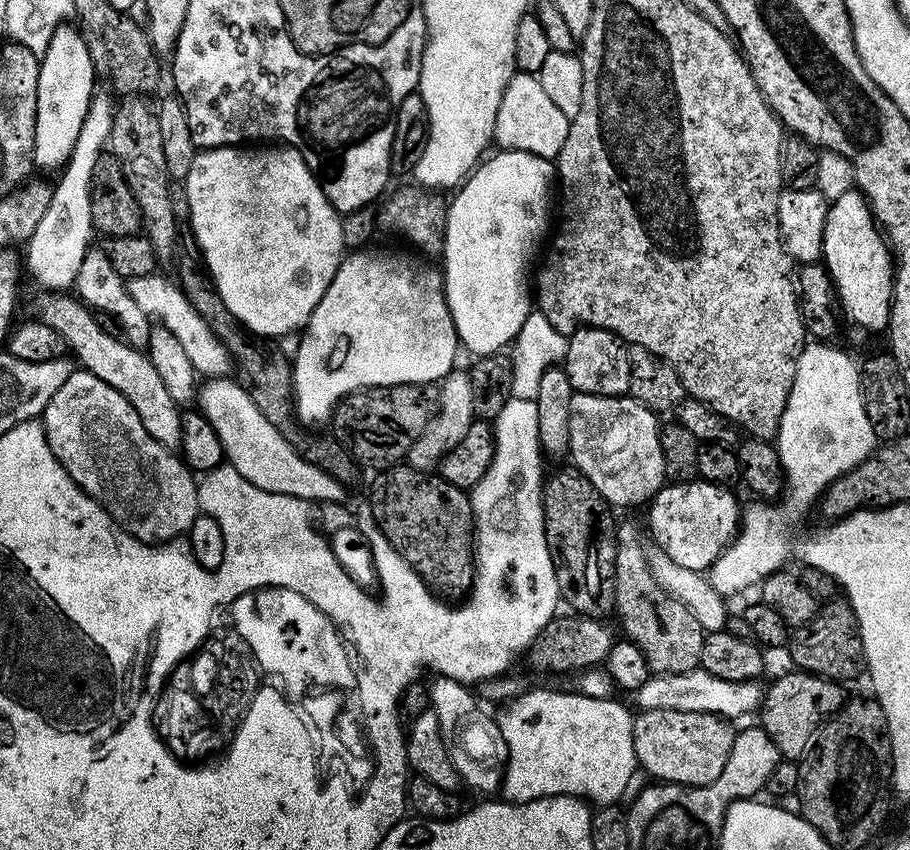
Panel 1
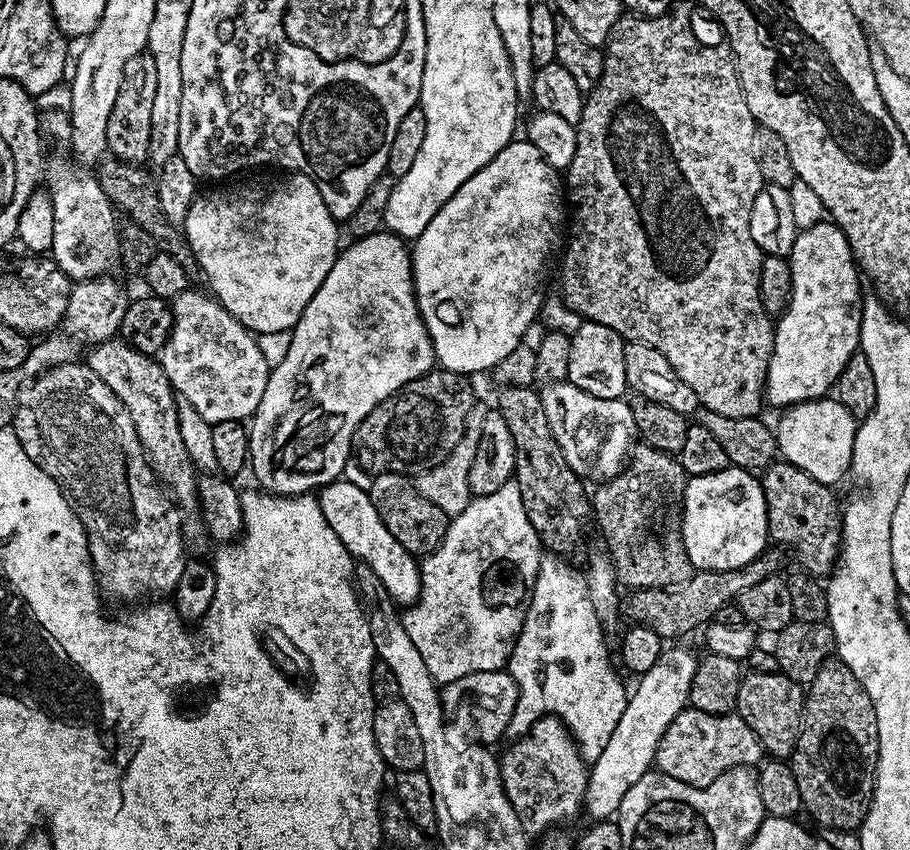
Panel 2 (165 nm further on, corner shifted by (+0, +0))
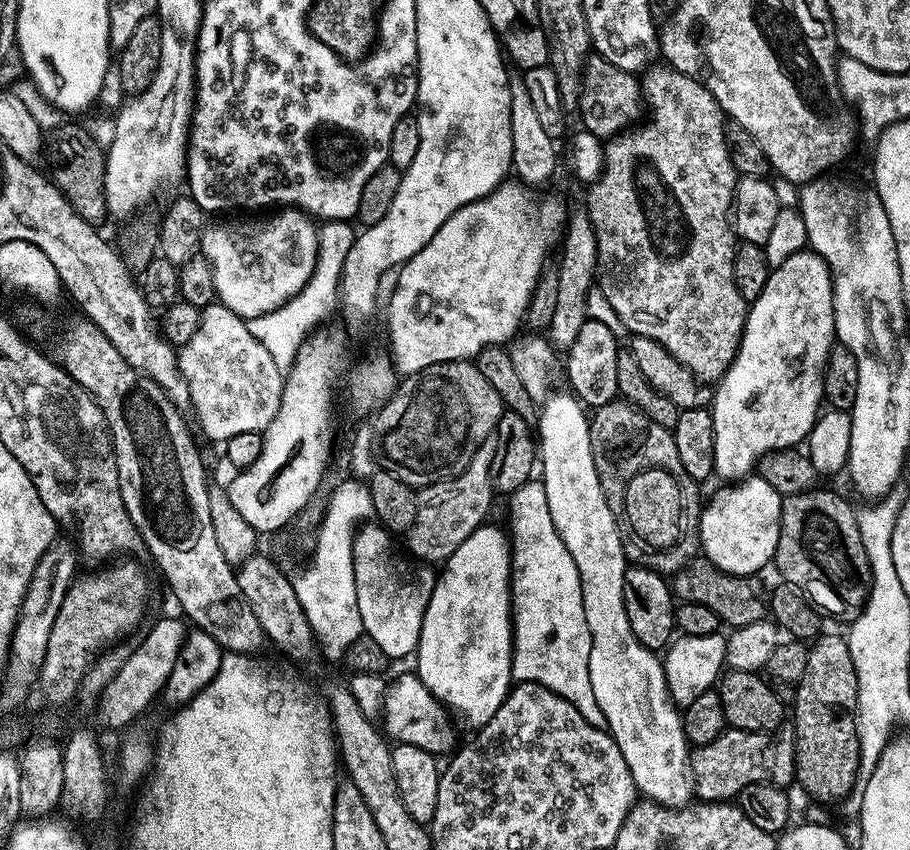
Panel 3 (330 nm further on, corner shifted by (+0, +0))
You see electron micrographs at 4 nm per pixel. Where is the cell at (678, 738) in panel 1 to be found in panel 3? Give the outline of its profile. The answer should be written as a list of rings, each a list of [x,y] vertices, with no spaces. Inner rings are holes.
[[[781,726],[773,732],[747,732],[728,728],[714,742],[693,747],[690,752],[690,775],[694,781],[694,792],[704,802],[728,802],[739,797],[740,792],[751,784],[779,784],[788,786],[796,774],[796,730],[792,726]]]

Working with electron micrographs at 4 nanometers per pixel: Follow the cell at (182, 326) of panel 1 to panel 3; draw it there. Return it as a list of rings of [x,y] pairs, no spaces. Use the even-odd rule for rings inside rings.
[[[219,302],[203,308],[198,330],[194,330],[190,342],[179,345],[178,355],[180,372],[188,379],[188,403],[191,411],[196,411],[196,420],[200,423],[200,428],[210,439],[227,442],[234,438],[234,434],[263,434],[270,422],[274,422],[274,414],[278,414],[282,402],[285,373],[274,362],[274,358],[270,358],[270,350],[266,350],[266,346],[262,346],[262,342],[258,342],[258,338],[250,334],[248,321],[234,314],[234,310]]]

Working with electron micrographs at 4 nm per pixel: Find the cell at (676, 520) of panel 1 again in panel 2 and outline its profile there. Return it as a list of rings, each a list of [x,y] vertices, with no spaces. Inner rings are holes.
[[[729,466],[718,474],[693,476],[683,485],[680,540],[693,569],[738,570],[769,547],[768,511],[764,485],[746,468]]]

